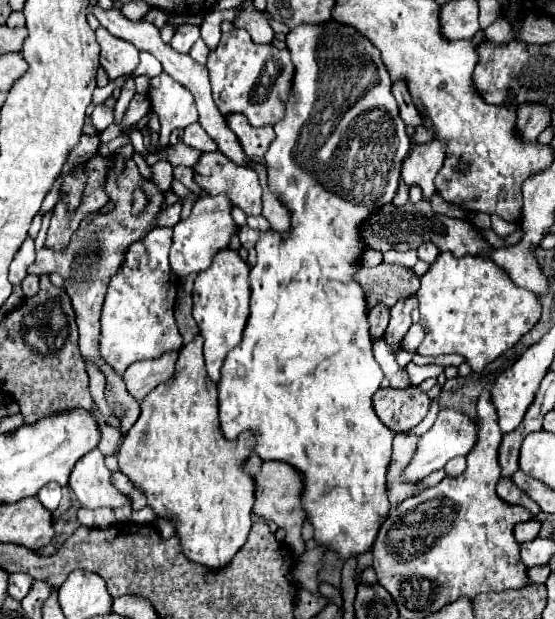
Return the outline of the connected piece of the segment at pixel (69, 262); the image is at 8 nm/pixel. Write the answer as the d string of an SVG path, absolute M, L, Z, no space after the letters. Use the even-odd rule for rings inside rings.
M112 154L110 160L112 160L112 168L108 170L102 188L104 188L108 200L114 204L114 208L110 212L96 210L96 212L90 212L88 216L84 216L84 220L80 222L78 230L72 234L70 244L66 246L66 250L58 252L58 250L52 250L48 246L38 250L36 262L28 266L28 274L44 276L44 274L56 272L56 274L60 274L64 278L62 290L68 294L68 298L72 302L72 308L74 308L74 314L76 314L78 332L80 332L80 340L78 340L80 354L82 354L82 358L86 362L94 364L104 374L104 378L106 378L106 390L104 390L106 402L108 402L112 414L120 422L118 430L122 434L126 434L132 428L132 424L138 420L138 416L140 416L140 404L132 400L132 396L124 388L122 376L116 374L114 368L110 368L110 364L106 364L102 354L100 354L100 344L98 344L98 338L100 338L100 312L102 312L102 304L104 304L108 282L118 272L118 268L122 266L130 244L140 240L140 238L144 238L154 228L172 228L174 224L178 224L178 220L180 220L180 202L164 208L164 192L152 180L146 180L146 178L140 176L138 166L136 166L136 162L132 158L128 158L124 162L124 170L120 174L114 172L116 154ZM136 188L142 190L146 194L146 198L148 198L148 204L138 214L134 214L134 210L132 210L132 206L134 206L134 190Z

